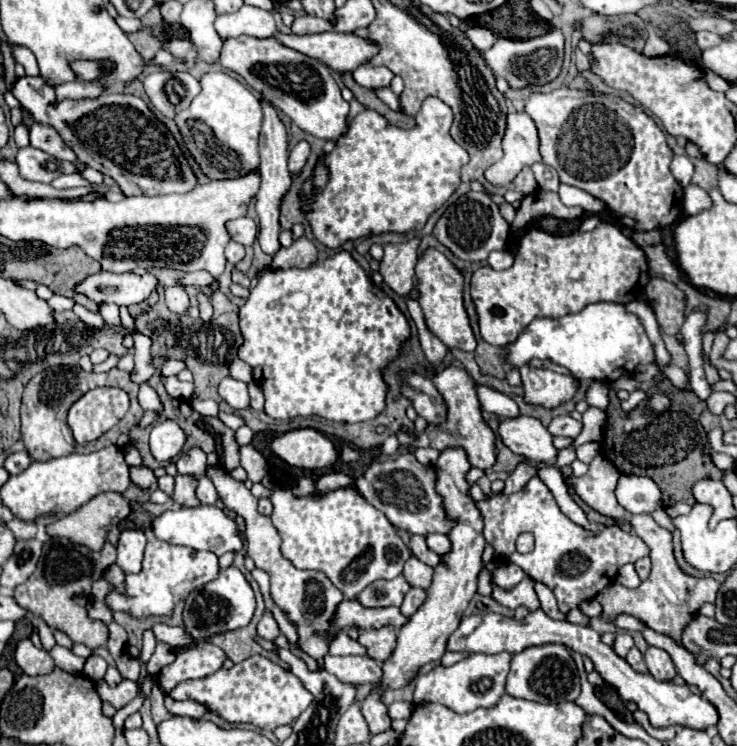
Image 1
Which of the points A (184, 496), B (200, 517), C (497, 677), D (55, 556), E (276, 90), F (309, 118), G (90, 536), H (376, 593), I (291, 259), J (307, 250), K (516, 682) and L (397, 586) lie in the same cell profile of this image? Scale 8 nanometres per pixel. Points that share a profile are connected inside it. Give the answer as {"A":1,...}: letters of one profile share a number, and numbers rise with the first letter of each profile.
{"A":1,"B":2,"C":3,"D":4,"E":5,"F":5,"G":6,"H":7,"I":8,"J":8,"K":9,"L":7}

